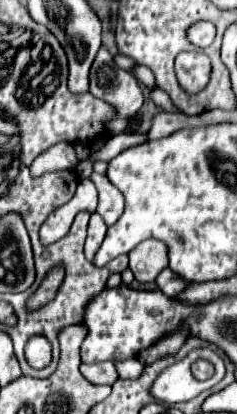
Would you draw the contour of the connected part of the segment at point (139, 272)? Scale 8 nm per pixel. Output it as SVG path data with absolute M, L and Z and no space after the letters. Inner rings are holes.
M147 239L139 243L129 253L129 269L137 281L155 281L155 277L169 265L167 247L157 239Z

